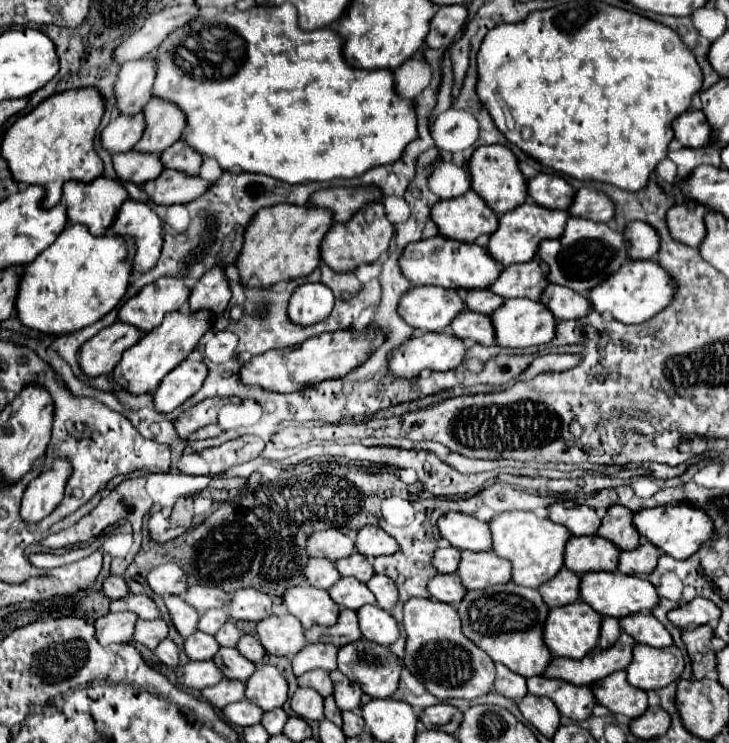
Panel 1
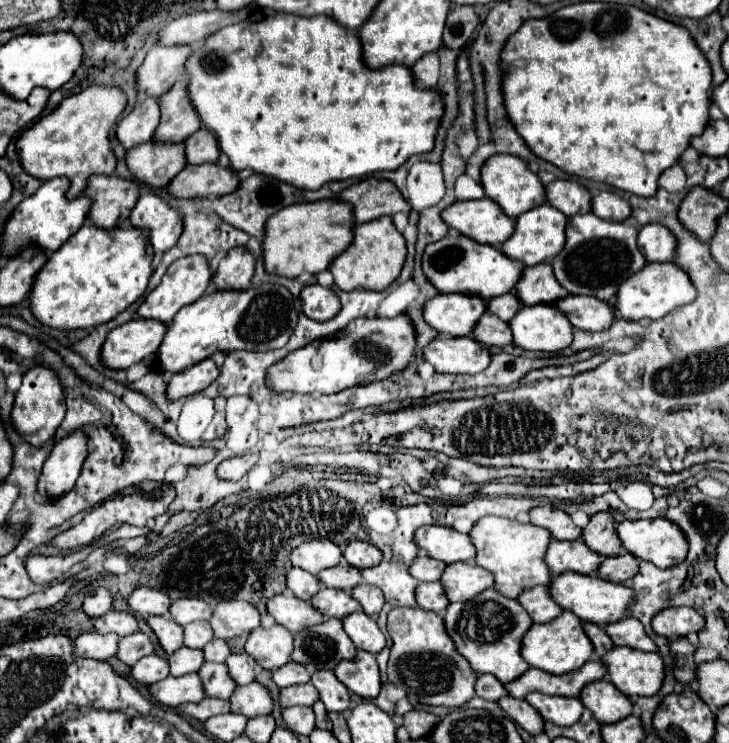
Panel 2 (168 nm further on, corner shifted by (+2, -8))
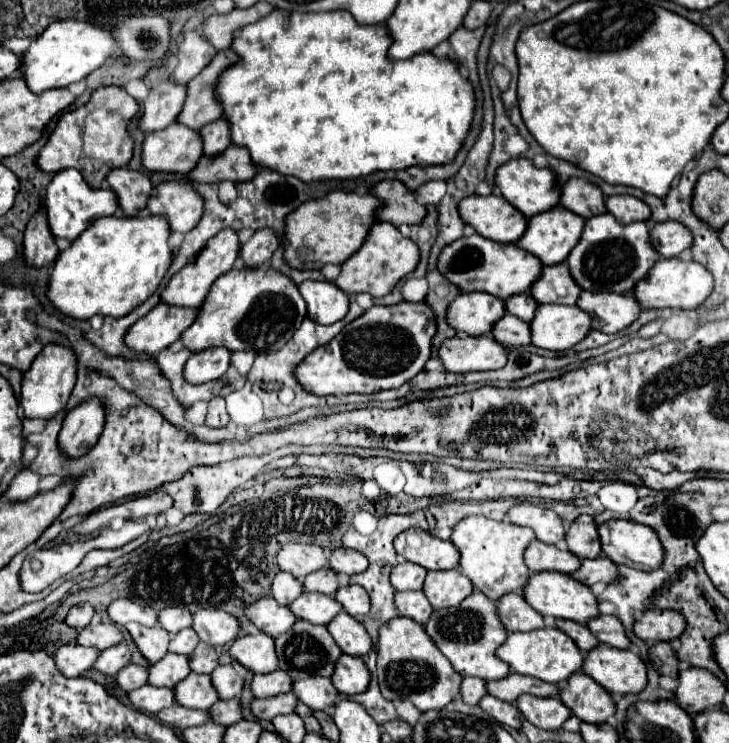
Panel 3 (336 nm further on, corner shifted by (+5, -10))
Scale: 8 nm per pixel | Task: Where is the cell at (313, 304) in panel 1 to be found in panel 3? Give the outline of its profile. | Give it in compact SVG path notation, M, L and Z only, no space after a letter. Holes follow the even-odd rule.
M305 281L299 291L307 303L307 315L321 325L337 323L349 311L349 295L343 293L335 283Z

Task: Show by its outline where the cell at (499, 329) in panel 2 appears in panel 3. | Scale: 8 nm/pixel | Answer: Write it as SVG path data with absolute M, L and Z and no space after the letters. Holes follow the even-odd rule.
M509 313L501 321L495 323L491 335L505 347L523 347L523 345L531 343L529 323L515 315L509 315Z

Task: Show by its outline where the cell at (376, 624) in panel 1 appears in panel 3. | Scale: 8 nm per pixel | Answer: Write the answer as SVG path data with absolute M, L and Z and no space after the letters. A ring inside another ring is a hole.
M345 611L333 617L331 623L327 623L327 629L345 655L361 657L371 647L371 637L367 635L365 627L351 615L345 615Z

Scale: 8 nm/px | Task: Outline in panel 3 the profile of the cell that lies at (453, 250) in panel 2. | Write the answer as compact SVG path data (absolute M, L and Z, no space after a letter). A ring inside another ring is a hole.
M471 235L457 239L443 249L439 257L439 271L461 291L485 291L491 295L499 295L501 299L509 299L511 295L519 295L531 289L533 281L541 277L543 263L541 259L535 259L533 253L523 251L515 243L507 245L485 239L481 235Z

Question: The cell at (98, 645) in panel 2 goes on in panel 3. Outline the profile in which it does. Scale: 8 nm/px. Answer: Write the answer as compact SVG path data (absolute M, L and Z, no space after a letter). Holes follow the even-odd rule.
M63 645L63 647L57 649L53 659L55 659L57 669L61 671L61 675L65 675L65 677L79 677L81 673L91 669L91 665L97 659L97 653L99 651L93 651L91 647Z

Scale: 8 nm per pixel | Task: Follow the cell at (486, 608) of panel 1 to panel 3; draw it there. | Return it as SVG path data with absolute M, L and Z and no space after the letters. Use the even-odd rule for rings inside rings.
M473 591L461 605L433 611L429 621L425 623L425 631L431 637L431 641L451 661L453 669L463 677L473 675L473 677L481 677L483 681L493 681L493 679L503 679L509 673L505 663L501 663L495 657L497 647L507 639L507 631L501 627L495 607L497 603L485 599L481 591ZM479 671L497 671L497 673L479 673Z

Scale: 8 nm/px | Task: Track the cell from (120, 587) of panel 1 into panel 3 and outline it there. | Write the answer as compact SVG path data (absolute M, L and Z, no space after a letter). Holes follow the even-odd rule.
M81 603L81 605L73 607L73 609L67 613L65 623L67 623L69 627L73 627L73 629L83 629L83 627L89 625L93 613L95 613L95 611L93 611L93 607L91 607L89 603Z

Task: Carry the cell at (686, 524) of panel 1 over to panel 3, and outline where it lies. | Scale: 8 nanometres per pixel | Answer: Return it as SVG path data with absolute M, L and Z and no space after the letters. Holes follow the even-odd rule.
M611 519L599 525L597 531L603 555L607 555L615 565L641 571L661 567L663 551L653 529L625 519Z

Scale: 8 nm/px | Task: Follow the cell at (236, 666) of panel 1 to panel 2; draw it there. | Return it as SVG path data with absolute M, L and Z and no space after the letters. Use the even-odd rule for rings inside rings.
M204 663L198 671L204 683L204 691L208 697L220 697L230 699L230 695L236 689L236 681L230 677L228 667L224 663Z

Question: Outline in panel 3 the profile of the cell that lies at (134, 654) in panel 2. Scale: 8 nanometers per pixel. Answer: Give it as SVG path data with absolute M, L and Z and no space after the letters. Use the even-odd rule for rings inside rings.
M119 643L119 645L115 645L115 647L105 649L105 651L97 657L97 661L93 663L93 669L99 671L99 673L105 673L105 675L115 675L115 673L121 671L125 665L129 665L129 657L131 657L131 653L129 653L127 645Z

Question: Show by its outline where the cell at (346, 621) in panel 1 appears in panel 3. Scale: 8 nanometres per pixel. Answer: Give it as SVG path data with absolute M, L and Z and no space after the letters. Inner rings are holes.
M297 621L287 633L279 635L275 639L275 651L279 659L279 669L283 669L291 679L303 679L309 675L331 677L335 661L341 655L341 649L337 647L337 643L333 643L333 637L323 625L317 627L305 621Z

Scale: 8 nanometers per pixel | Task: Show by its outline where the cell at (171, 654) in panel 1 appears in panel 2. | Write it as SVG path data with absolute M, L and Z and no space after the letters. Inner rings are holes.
M156 653L148 655L148 657L142 657L134 667L132 667L132 675L136 681L140 683L146 683L146 685L152 685L156 681L162 681L170 675L170 669L168 669L168 661Z

